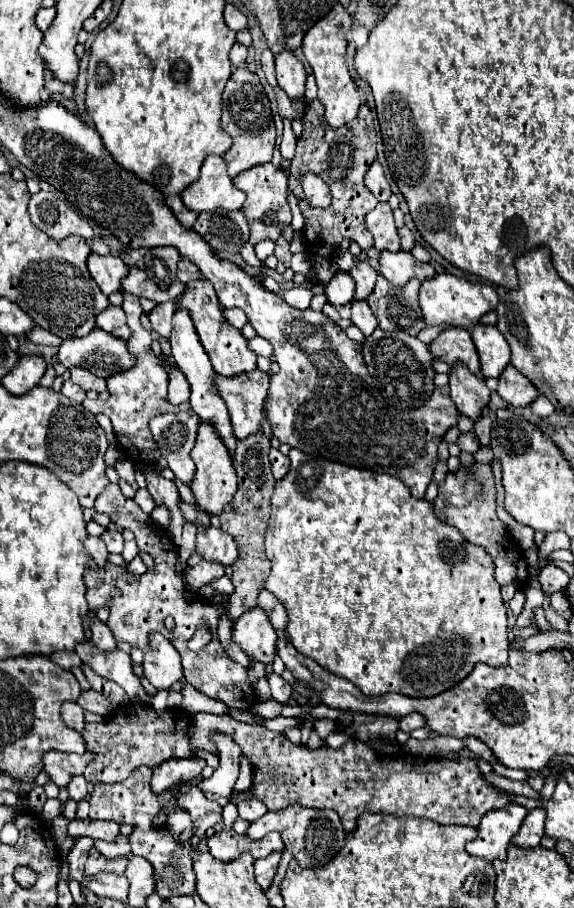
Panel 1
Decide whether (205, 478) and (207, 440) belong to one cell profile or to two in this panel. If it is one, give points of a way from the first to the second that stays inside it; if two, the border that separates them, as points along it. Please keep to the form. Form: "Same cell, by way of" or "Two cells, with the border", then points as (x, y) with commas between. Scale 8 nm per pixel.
Same cell, by way of (206, 460)

